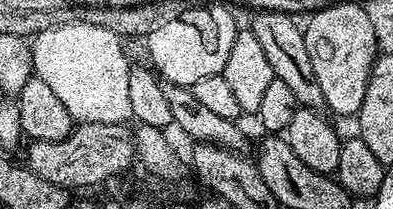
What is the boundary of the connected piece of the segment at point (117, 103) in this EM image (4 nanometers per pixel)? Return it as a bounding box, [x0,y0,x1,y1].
[32,20,131,124]

